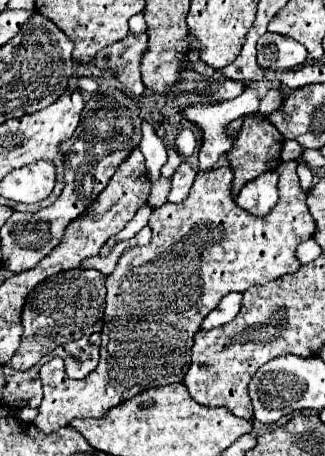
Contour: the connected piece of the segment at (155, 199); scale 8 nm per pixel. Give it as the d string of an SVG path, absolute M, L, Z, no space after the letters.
M162 178L158 180L156 184L152 184L152 192L148 196L148 204L152 208L158 208L162 204L168 202L168 194L170 194L170 188L172 188L172 178Z

